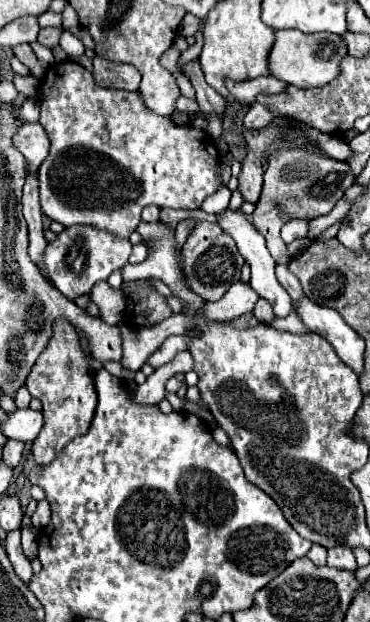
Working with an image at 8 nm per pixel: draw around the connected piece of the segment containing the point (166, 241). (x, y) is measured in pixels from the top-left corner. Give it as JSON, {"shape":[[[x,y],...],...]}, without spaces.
{"shape":[[[140,222],[138,228],[136,228],[136,232],[142,236],[144,244],[148,246],[148,258],[146,258],[144,262],[140,262],[140,264],[126,264],[124,268],[120,268],[122,278],[124,278],[124,280],[160,278],[160,280],[172,290],[172,294],[186,304],[184,310],[182,310],[182,314],[184,314],[184,316],[190,316],[190,318],[194,320],[194,314],[196,314],[196,312],[202,312],[204,306],[206,306],[206,302],[204,302],[194,290],[190,290],[190,286],[188,286],[186,280],[184,280],[184,274],[182,274],[180,264],[178,264],[178,250],[176,250],[174,230],[172,230],[172,228],[166,228],[162,222]]]}

